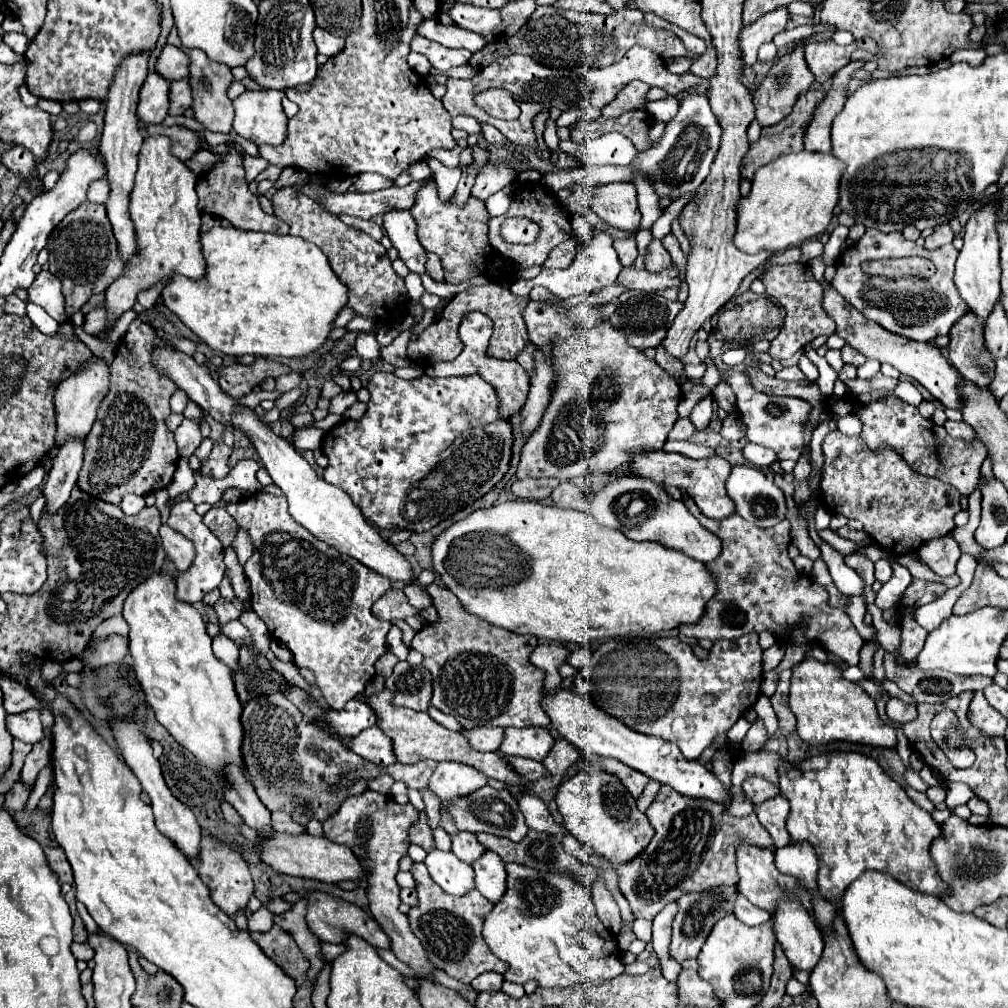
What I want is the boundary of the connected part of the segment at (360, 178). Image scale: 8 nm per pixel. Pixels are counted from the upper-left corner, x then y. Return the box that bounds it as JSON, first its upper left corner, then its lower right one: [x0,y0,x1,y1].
[352,172,394,192]

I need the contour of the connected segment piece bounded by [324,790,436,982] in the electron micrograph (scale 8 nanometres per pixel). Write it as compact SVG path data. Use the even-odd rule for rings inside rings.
M366 790L360 796L350 796L340 810L324 822L324 836L336 844L348 846L364 864L370 874L368 874L368 884L370 888L366 890L368 900L370 900L370 910L372 916L378 920L382 930L390 936L392 940L392 952L400 962L410 966L416 972L416 978L420 980L430 980L436 982L434 978L434 964L426 956L426 950L422 942L414 936L414 932L408 926L406 914L398 910L400 898L398 898L398 884L394 880L398 872L398 860L406 856L410 838L408 830L418 822L418 810L408 802L408 804L398 804L390 796L382 796L378 792Z

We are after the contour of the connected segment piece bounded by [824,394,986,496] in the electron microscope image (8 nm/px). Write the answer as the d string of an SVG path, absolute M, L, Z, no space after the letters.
M894 394L880 396L868 404L854 402L854 398L850 398L850 396L838 400L836 404L824 404L824 408L828 408L828 412L838 414L838 416L850 414L850 406L854 406L852 412L862 422L862 438L868 448L888 446L894 452L898 452L902 456L902 460L914 472L920 472L924 476L936 476L942 482L952 484L964 496L970 496L970 492L976 488L978 474L980 474L978 470L986 458L986 446L980 442L978 436L970 444L966 444L966 442L962 444L962 440L952 440L944 428L936 426L928 418L922 418L916 406L902 402Z

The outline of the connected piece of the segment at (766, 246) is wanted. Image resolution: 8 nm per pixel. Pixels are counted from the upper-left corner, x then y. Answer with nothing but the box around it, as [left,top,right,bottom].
[736,150,844,254]

